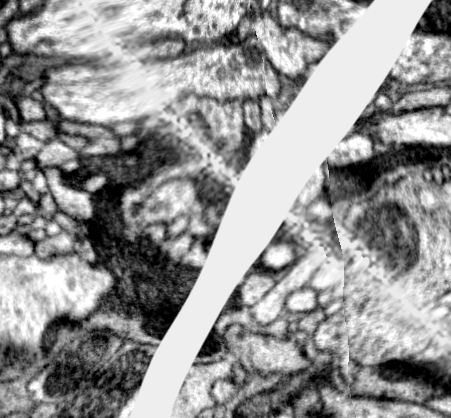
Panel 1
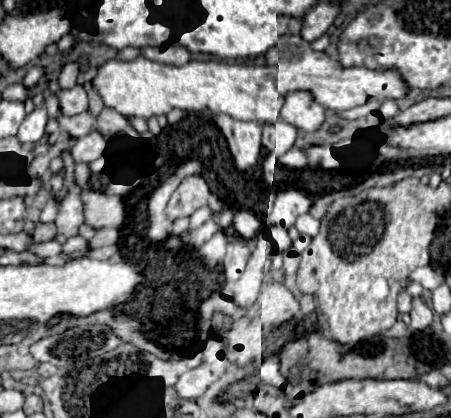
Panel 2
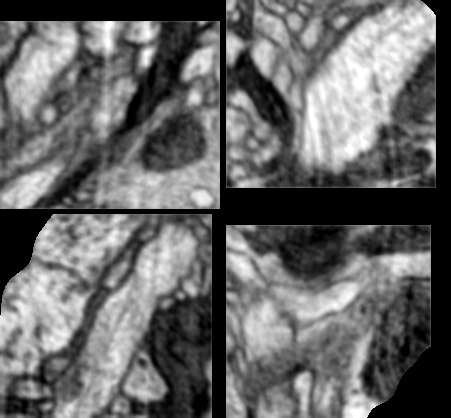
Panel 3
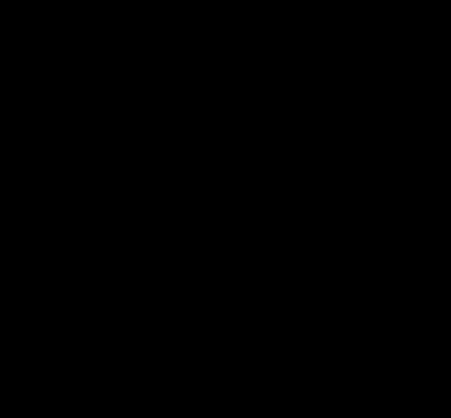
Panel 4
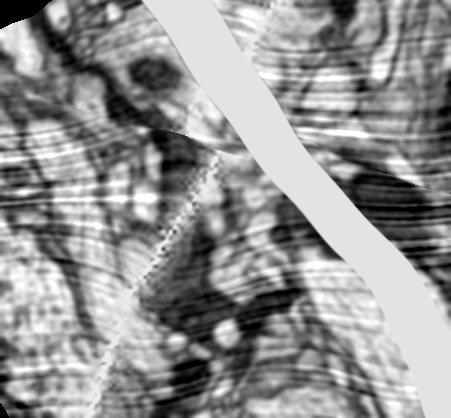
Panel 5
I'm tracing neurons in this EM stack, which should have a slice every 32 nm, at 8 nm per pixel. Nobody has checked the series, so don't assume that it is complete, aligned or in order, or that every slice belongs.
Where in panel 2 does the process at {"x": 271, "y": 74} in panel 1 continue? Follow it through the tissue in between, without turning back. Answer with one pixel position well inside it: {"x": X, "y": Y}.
{"x": 299, "y": 111}

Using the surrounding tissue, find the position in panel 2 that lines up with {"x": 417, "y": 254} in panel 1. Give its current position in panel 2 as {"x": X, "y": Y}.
{"x": 387, "y": 233}

